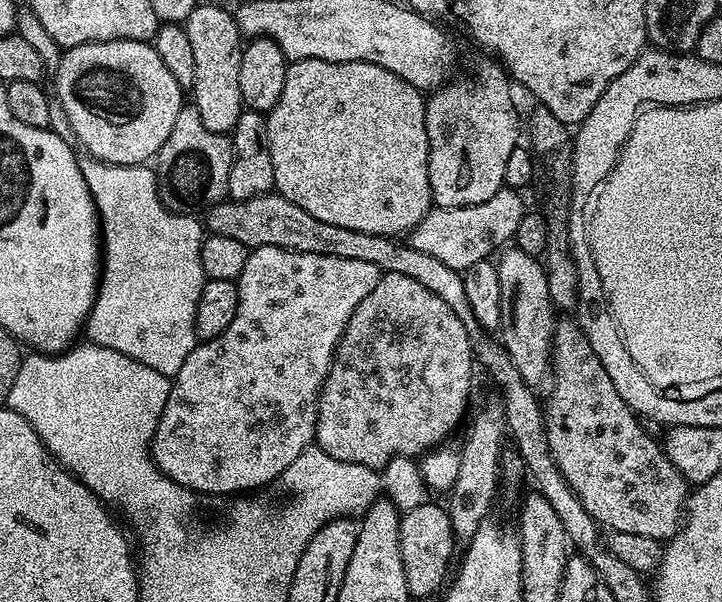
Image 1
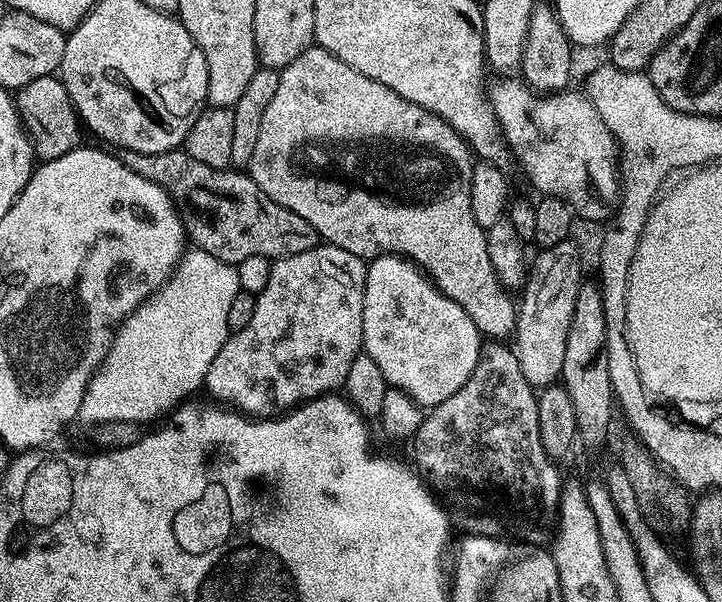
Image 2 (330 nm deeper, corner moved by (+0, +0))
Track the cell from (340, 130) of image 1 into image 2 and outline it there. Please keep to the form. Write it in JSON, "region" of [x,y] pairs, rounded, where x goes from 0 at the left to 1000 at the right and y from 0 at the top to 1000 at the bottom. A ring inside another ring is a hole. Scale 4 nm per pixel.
{"region":[[[434,76],[425,80],[402,110],[386,115],[385,150],[380,150],[380,163],[374,176],[368,176],[368,189],[363,189],[363,209],[357,221],[357,238],[352,243],[346,291],[349,301],[385,342],[396,342],[413,362],[424,362],[435,382],[440,382],[445,400],[468,409],[474,415],[485,415],[485,422],[497,425],[506,435],[514,435],[522,425],[558,425],[571,434],[594,465],[602,472],[604,480],[618,495],[634,502],[645,522],[657,535],[657,542],[672,560],[704,561],[715,550],[716,507],[704,495],[691,462],[679,442],[679,420],[673,417],[673,382],[662,375],[662,362],[657,362],[657,349],[651,342],[651,296],[657,277],[657,259],[643,231],[633,223],[609,193],[602,193],[596,183],[557,163],[557,156],[546,156],[540,143],[529,143],[529,136],[518,136],[518,130],[507,130],[507,123],[496,123],[479,103],[463,96],[449,80]]]}

